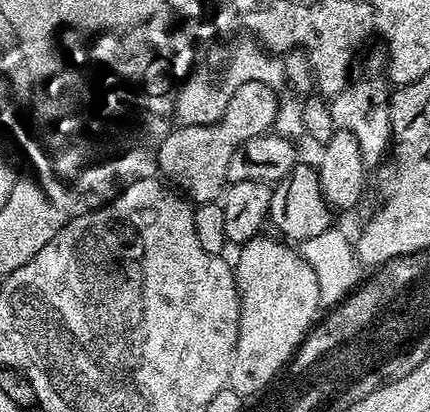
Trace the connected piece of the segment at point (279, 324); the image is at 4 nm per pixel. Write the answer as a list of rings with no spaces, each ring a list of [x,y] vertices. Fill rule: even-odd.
[[[252,238],[239,247],[240,255],[237,256],[236,262],[234,258],[236,291],[240,294],[240,323],[227,389],[241,396],[256,394],[259,390],[260,394],[277,381],[278,375],[289,365],[301,342],[312,330],[318,318],[316,313],[322,309],[318,276],[315,275],[314,268],[303,258],[295,245],[276,238]]]

